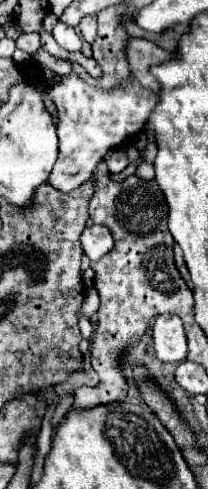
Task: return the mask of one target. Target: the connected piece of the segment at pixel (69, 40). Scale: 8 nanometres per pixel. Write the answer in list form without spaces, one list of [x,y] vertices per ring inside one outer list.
[[[63,22],[55,24],[53,36],[59,42],[59,46],[63,46],[67,52],[79,52],[81,50],[81,38],[79,38],[79,34],[75,32],[75,28],[71,28],[71,26],[63,24]]]

